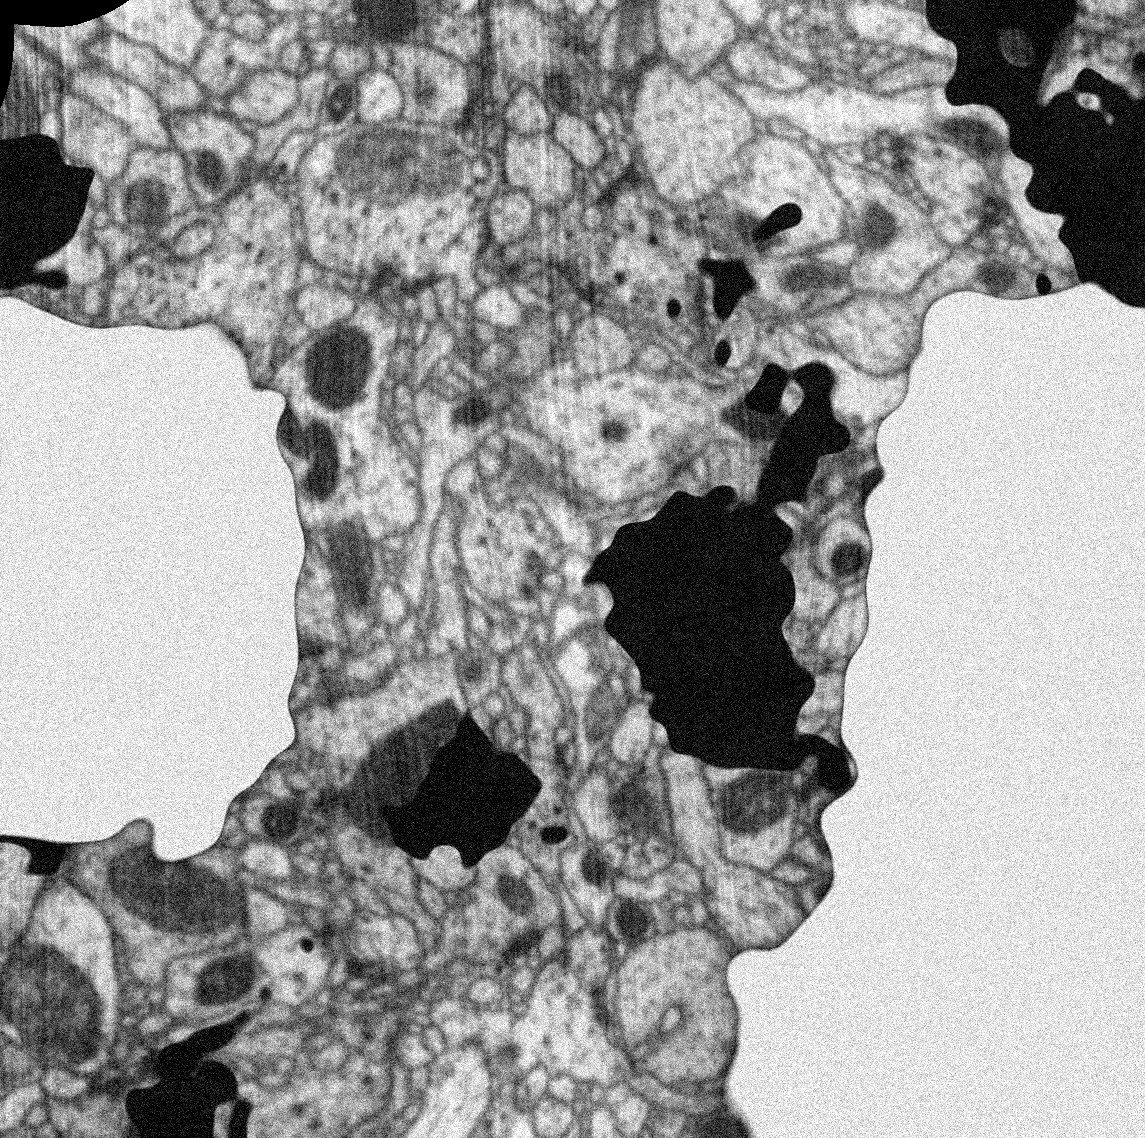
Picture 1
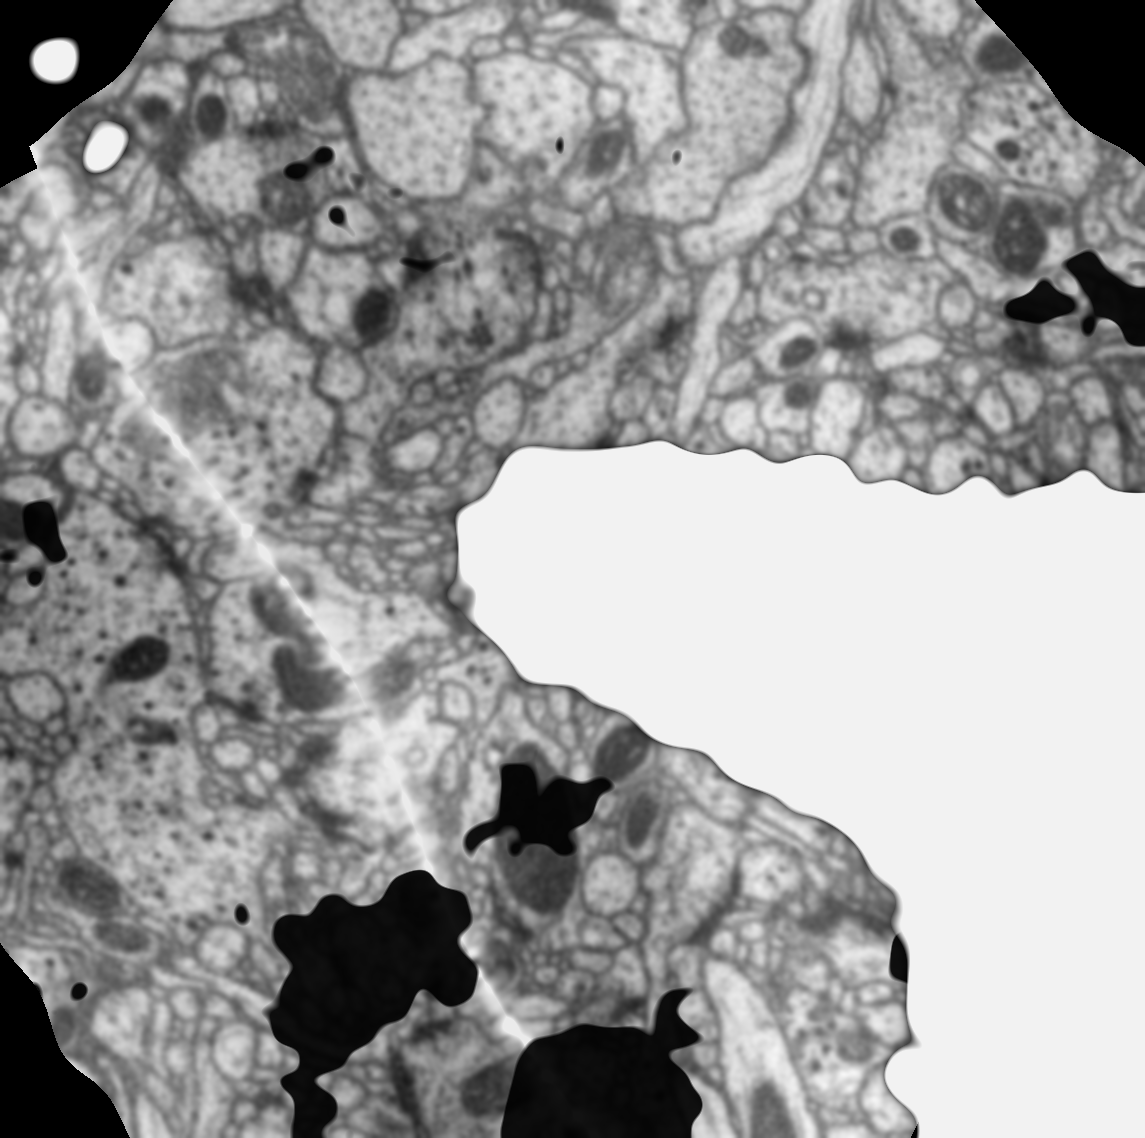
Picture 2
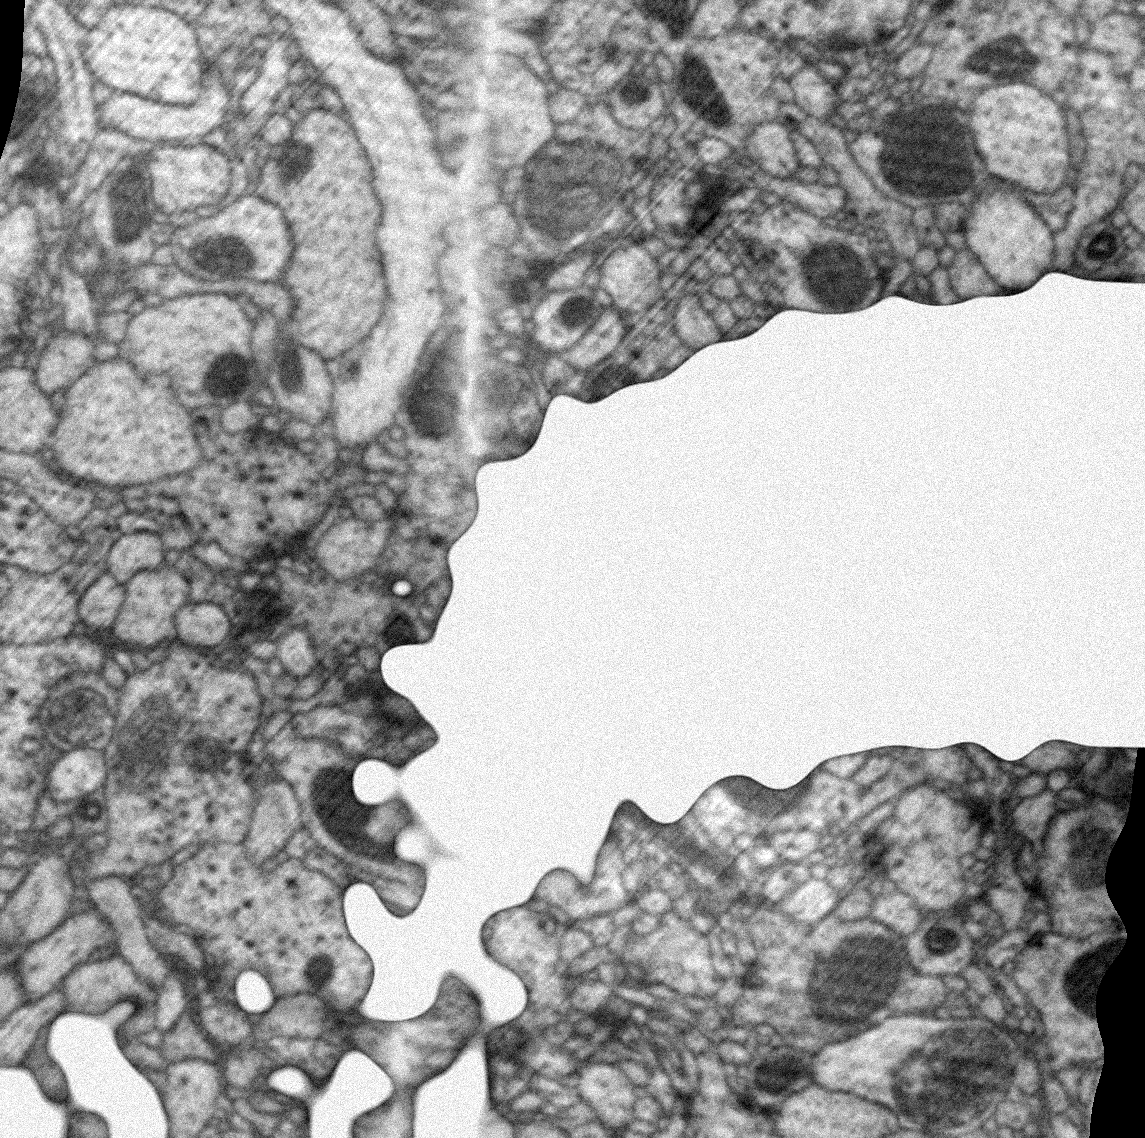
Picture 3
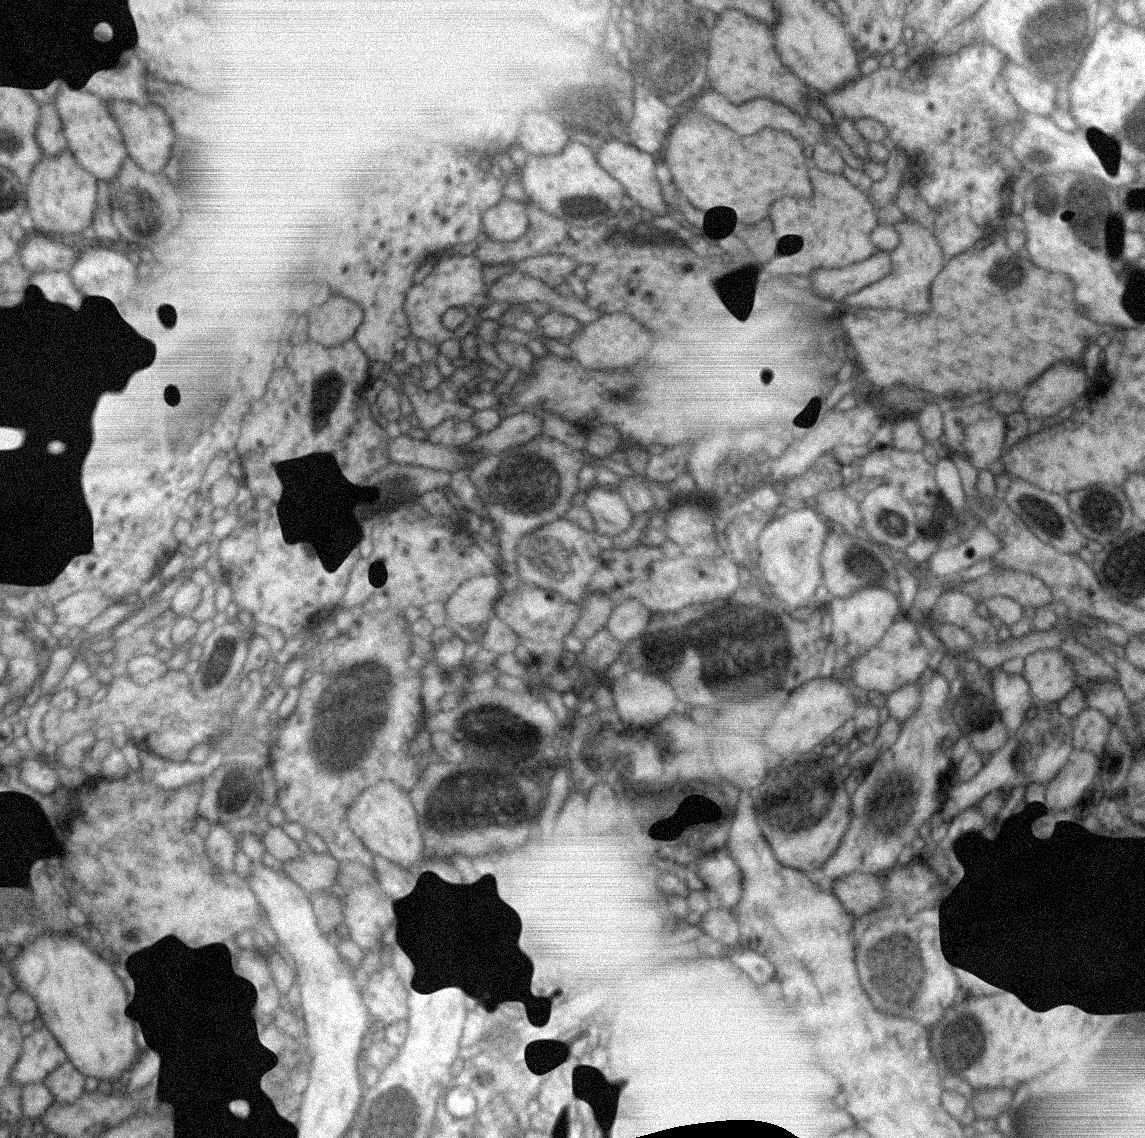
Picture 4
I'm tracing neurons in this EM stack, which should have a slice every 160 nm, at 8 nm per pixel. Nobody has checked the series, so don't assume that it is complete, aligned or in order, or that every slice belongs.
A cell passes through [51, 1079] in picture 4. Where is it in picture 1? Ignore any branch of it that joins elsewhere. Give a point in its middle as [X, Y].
[60, 1084]

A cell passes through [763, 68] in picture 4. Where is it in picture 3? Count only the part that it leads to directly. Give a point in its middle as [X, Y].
[8, 411]

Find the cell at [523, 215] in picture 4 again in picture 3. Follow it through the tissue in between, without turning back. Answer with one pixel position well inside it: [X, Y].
[205, 625]

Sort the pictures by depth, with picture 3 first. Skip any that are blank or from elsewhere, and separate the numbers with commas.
3, 1, 2, 4

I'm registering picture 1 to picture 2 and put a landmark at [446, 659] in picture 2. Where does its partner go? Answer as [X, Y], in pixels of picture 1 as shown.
[418, 561]

